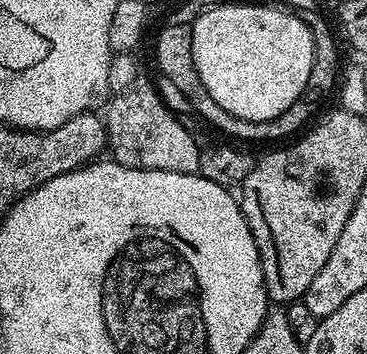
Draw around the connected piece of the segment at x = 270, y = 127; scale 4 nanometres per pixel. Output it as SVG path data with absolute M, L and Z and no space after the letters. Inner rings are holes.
M170 24L158 36L158 41L154 44L154 60L158 63L160 71L166 75L166 80L179 92L186 96L186 100L207 120L210 124L215 124L222 132L227 132L230 136L235 136L238 140L282 140L285 136L293 137L301 133L307 127L306 119L310 116L310 108L306 105L305 99L298 100L291 108L284 110L271 120L264 122L252 122L251 120L241 120L225 110L213 100L200 78L200 74L194 69L194 59L192 58L192 27L186 24Z

